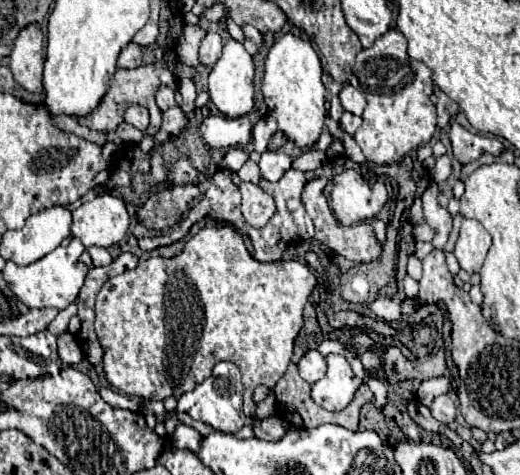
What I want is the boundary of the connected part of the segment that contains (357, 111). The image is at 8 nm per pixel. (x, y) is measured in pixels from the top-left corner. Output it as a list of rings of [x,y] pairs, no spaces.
[[[344,85],[338,97],[342,107],[354,115],[362,115],[362,109],[366,109],[366,99],[362,97],[362,91],[354,89],[352,85]]]

